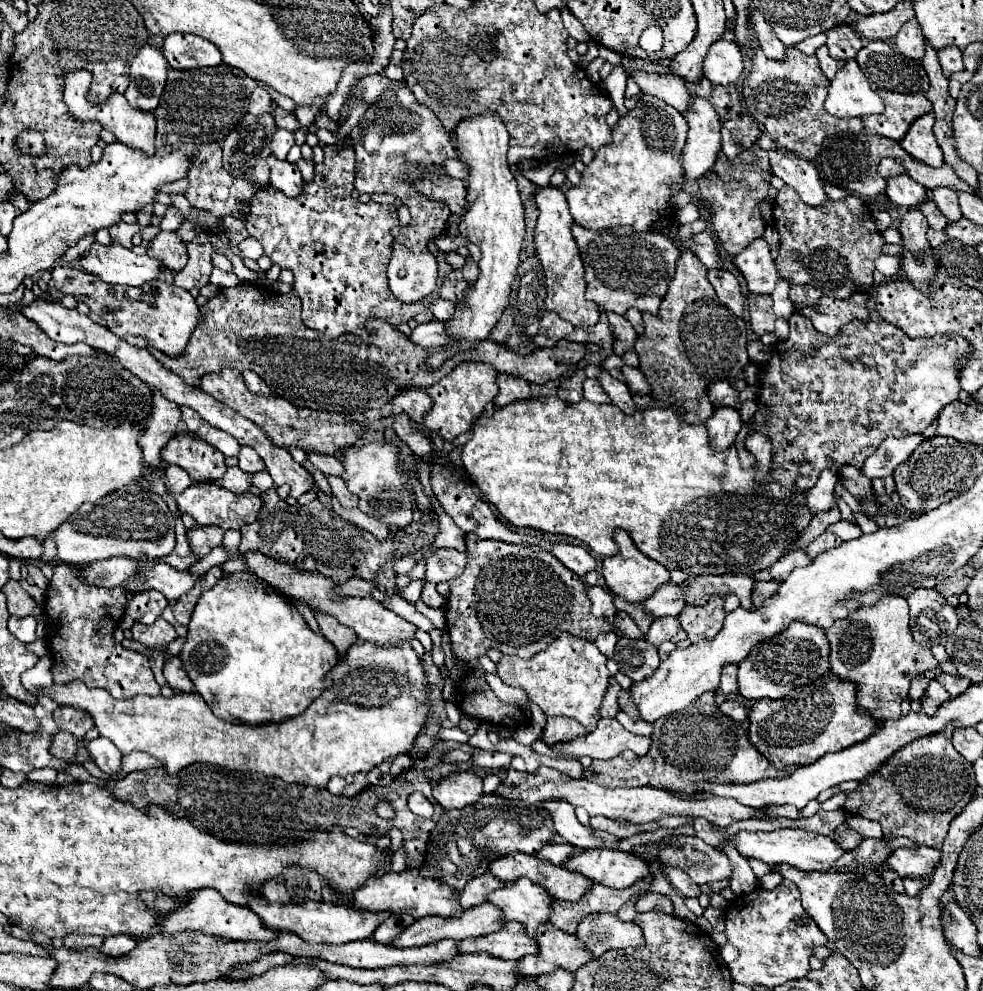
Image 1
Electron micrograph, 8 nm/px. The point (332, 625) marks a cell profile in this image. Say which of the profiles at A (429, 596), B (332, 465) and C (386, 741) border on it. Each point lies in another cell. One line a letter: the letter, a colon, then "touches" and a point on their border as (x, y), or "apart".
A: apart
B: apart
C: touches (347, 649)

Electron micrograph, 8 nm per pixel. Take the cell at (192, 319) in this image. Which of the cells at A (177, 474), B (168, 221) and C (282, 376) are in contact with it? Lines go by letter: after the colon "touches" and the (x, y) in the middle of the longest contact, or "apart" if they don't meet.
A: apart
B: apart
C: touches (186, 346)

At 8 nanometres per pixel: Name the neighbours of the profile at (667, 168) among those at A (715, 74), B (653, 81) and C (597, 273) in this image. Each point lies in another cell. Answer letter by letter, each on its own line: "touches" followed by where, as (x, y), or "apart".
A: apart
B: touches (663, 100)
C: touches (611, 227)

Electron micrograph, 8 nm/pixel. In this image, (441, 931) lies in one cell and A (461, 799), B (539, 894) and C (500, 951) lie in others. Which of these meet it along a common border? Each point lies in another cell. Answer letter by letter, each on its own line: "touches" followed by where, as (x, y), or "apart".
A: apart
B: touches (499, 908)
C: touches (483, 935)

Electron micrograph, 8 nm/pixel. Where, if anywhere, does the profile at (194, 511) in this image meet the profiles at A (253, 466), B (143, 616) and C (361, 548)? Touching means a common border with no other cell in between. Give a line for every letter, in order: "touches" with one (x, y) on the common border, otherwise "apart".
A: apart
B: apart
C: touches (256, 514)

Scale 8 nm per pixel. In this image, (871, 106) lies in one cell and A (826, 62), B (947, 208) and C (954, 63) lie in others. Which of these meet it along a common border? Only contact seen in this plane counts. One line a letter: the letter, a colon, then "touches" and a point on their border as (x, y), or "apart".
A: touches (838, 69)
B: apart
C: apart

